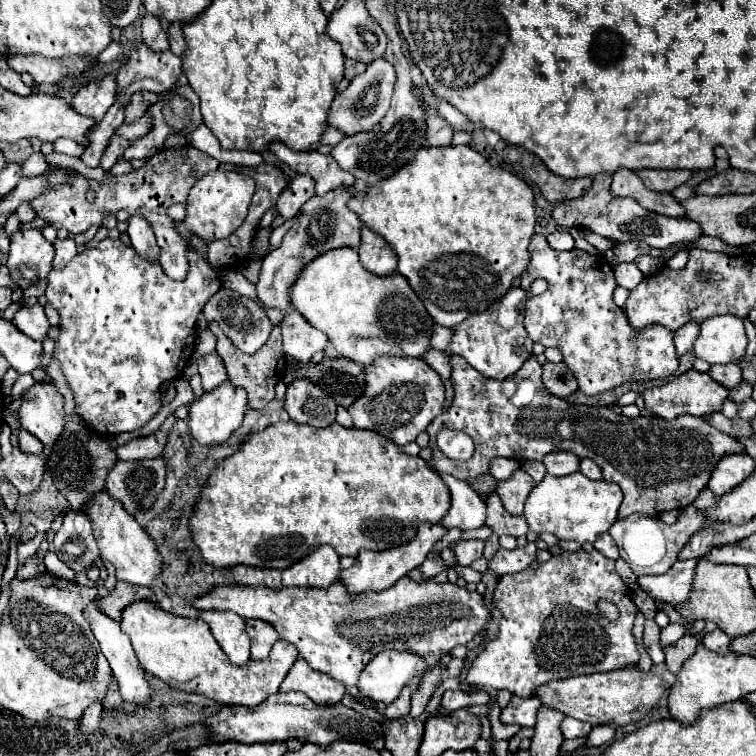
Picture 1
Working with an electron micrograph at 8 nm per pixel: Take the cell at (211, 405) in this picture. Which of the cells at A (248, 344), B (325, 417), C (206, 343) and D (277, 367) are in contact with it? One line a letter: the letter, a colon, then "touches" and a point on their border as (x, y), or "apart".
A: apart
B: apart
C: apart
D: touches (241, 388)

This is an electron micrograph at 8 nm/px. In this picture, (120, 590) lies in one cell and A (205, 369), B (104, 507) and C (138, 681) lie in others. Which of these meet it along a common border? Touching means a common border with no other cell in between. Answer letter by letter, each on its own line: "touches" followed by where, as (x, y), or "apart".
A: apart
B: touches (134, 584)
C: touches (104, 614)

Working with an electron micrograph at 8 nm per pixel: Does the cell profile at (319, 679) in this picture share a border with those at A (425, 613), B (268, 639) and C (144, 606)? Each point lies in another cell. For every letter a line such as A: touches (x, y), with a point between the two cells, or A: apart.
A: touches (324, 673)
B: apart
C: touches (287, 673)

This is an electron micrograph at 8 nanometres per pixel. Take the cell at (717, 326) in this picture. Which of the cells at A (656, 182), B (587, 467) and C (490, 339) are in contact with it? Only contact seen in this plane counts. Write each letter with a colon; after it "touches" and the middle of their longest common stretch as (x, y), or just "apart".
A: apart
B: apart
C: apart

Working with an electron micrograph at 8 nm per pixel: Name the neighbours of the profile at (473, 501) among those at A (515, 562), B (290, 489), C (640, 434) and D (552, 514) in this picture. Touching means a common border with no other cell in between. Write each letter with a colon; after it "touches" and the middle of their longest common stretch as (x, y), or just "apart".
A: apart
B: touches (449, 494)
C: touches (455, 477)
D: apart

